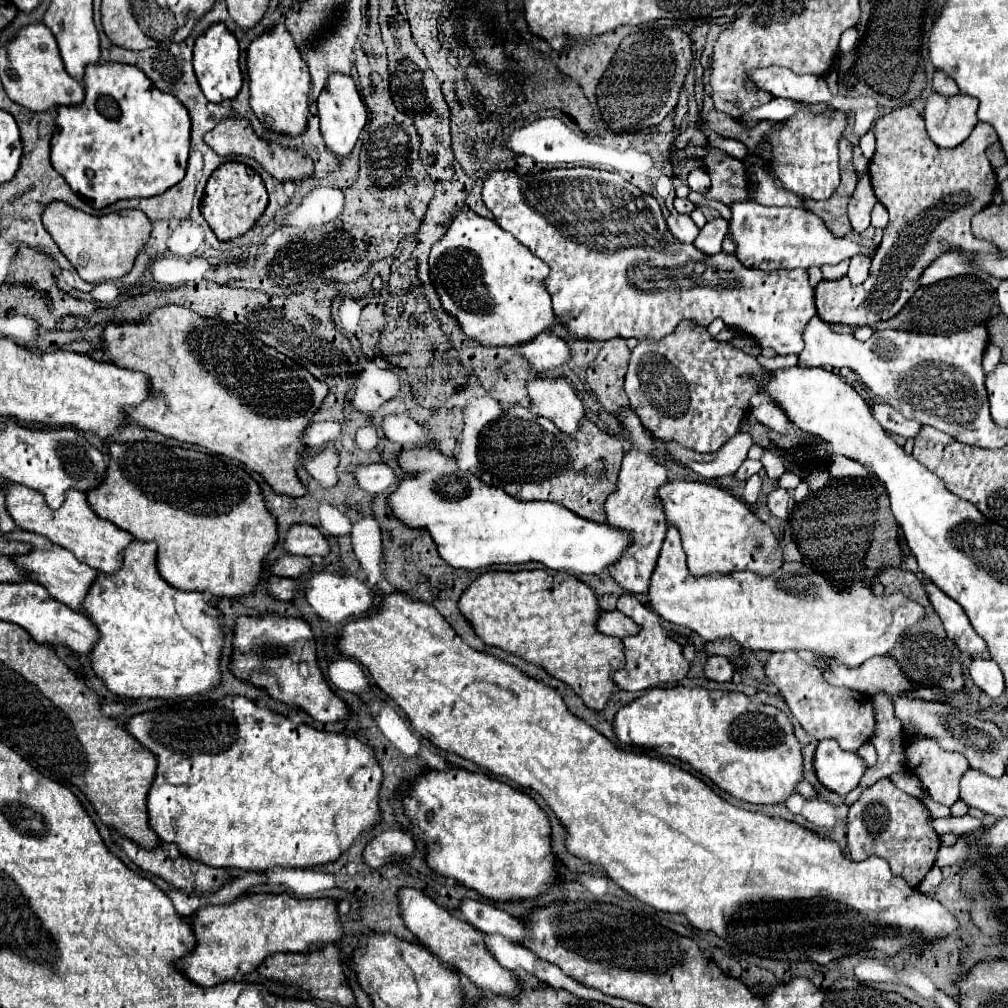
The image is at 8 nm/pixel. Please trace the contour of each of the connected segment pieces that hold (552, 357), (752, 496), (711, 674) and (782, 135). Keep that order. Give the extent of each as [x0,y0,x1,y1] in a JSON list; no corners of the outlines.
[[517,333,571,371],[743,475,761,503],[705,657,733,683],[767,103,847,199]]

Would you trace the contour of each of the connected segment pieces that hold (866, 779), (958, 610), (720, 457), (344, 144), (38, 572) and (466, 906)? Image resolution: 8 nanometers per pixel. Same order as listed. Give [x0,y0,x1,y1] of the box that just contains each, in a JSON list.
[[845,692,905,807],[925,583,987,655],[663,433,753,479],[317,73,367,157],[9,533,97,613],[459,899,525,943]]

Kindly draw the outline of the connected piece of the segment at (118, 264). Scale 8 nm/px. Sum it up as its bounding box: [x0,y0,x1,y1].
[43,203,151,283]

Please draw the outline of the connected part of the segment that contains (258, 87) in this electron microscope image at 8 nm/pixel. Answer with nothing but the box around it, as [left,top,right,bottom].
[247,23,311,137]

